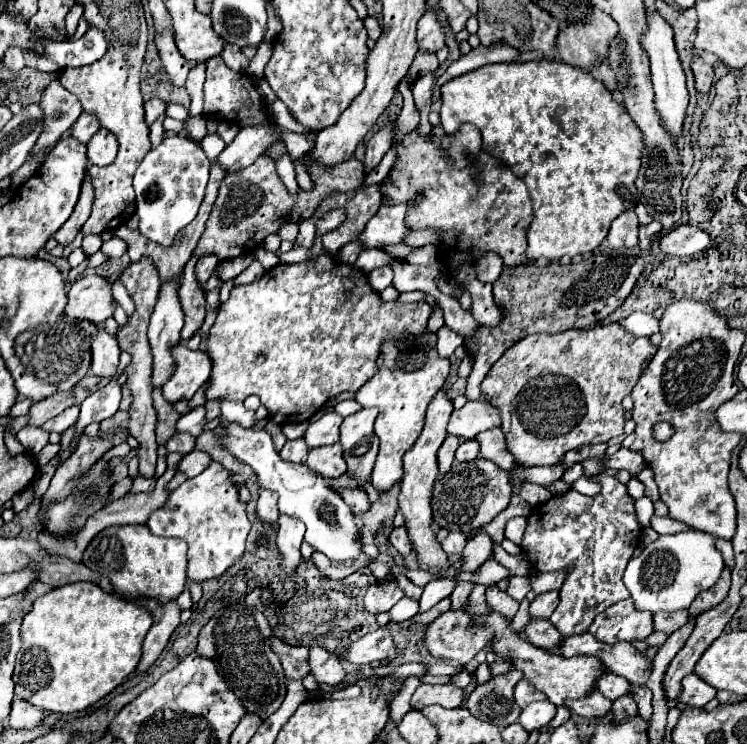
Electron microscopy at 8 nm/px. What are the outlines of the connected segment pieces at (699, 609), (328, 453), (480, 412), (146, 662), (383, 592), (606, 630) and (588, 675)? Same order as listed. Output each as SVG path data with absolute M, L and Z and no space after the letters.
M724 568L724 574L720 576L720 582L716 582L716 586L714 586L712 590L706 590L704 594L700 594L700 596L692 602L692 606L690 606L692 618L696 618L696 616L700 616L702 612L706 612L706 610L718 606L718 604L726 598L728 588L730 588L730 570Z
M340 442L324 448L312 448L306 458L306 466L316 470L316 474L322 474L324 478L338 478L346 472L346 462L342 458L342 446Z
M476 400L476 402L466 402L464 408L452 412L450 422L448 422L448 434L464 438L464 440L472 440L480 432L498 428L500 424L502 424L500 412L488 402Z
M136 598L136 602L144 604L154 614L154 624L152 624L152 628L144 640L144 654L142 654L142 660L136 668L136 674L142 674L156 662L160 652L168 644L172 632L180 624L180 612L182 610L178 608L176 600L166 602L164 606L158 606L156 600L152 600L152 598Z
M382 578L368 586L368 590L364 594L364 608L370 614L388 612L402 596L404 596L404 592L400 590L396 578Z
M622 600L598 614L588 632L606 644L646 640L654 632L652 614L638 612L632 600Z
M490 612L486 616L474 616L476 622L492 626L494 630L494 642L490 642L494 646L494 650L500 650L502 654L508 654L512 658L514 666L520 666L520 670L524 670L524 678L528 682L532 682L540 692L544 692L548 696L548 700L554 706L564 706L564 702L568 698L586 698L594 688L596 688L596 680L608 672L604 668L604 664L600 662L600 658L596 656L572 656L572 658L564 658L560 654L552 654L546 650L540 650L536 646L532 646L526 638L522 638L520 634L516 634L510 626L510 622L498 614L498 612Z

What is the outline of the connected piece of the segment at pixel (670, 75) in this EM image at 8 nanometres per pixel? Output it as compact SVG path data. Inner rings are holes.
M646 8L646 28L642 32L640 40L642 48L646 50L650 58L650 68L652 68L652 84L656 92L656 110L662 118L664 128L674 136L674 142L682 140L682 124L684 124L684 112L688 106L688 90L686 90L686 78L678 60L678 52L672 40L672 28L670 24L654 10Z

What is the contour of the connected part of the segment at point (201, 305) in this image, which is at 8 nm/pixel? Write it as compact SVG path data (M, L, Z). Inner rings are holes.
M188 262L188 266L184 268L184 282L178 290L180 302L182 302L182 310L186 316L184 328L182 328L182 340L190 340L200 326L204 324L204 316L206 316L206 294L196 294L196 272L194 272L194 262Z

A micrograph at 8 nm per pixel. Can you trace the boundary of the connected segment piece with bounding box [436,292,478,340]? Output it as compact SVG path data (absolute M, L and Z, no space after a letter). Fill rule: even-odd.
M440 292L440 296L438 296L436 302L440 304L440 308L444 312L444 324L448 328L452 328L454 332L458 332L460 336L472 340L474 332L478 328L478 322L472 318L472 314L466 312L466 310L462 310L462 306L460 306L458 300L454 300L454 298L450 298L450 296L442 294L442 292Z

